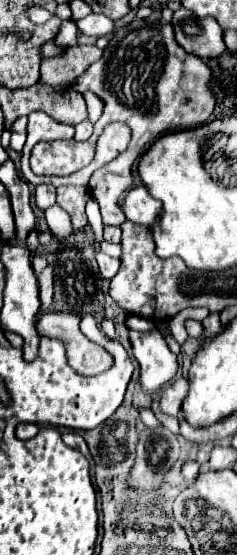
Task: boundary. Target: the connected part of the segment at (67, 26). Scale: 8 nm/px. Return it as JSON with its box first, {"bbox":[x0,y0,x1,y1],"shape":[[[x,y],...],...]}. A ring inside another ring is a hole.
{"bbox":[56,20,76,48],"shape":[[[64,20],[62,22],[62,28],[56,36],[56,42],[60,42],[62,48],[68,48],[68,46],[76,46],[76,26],[72,20]]]}

